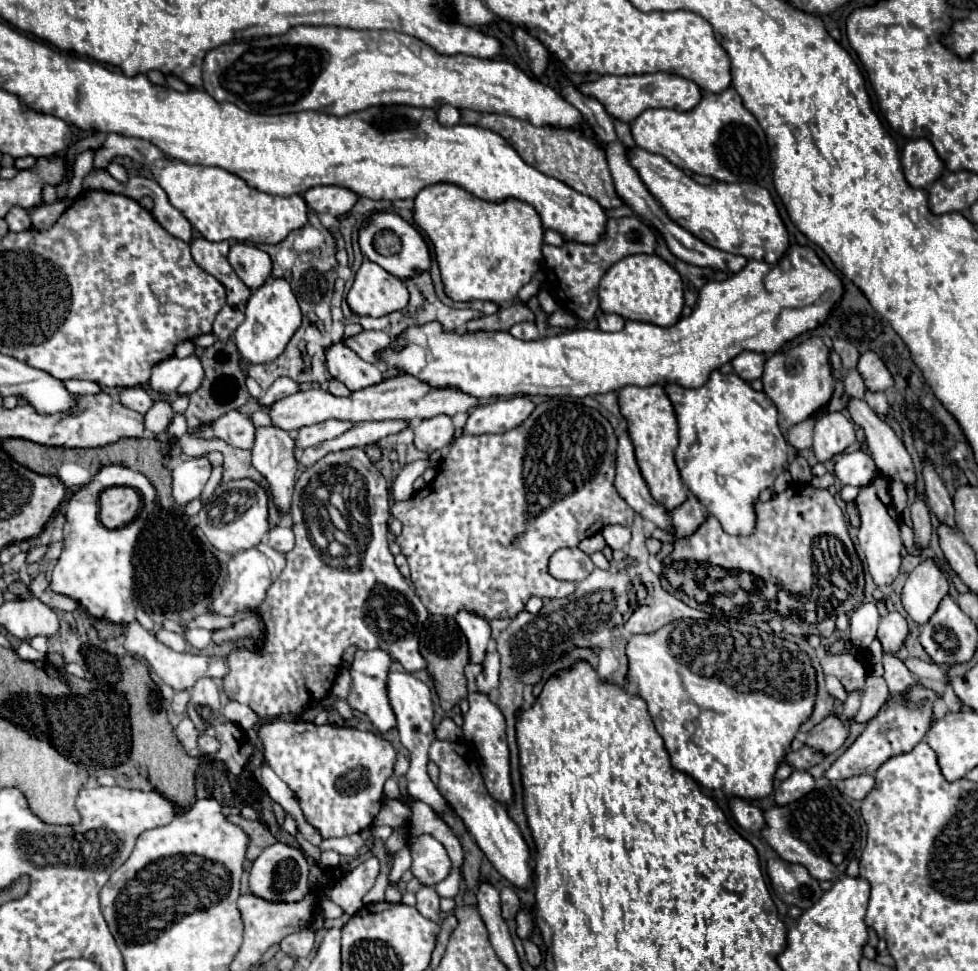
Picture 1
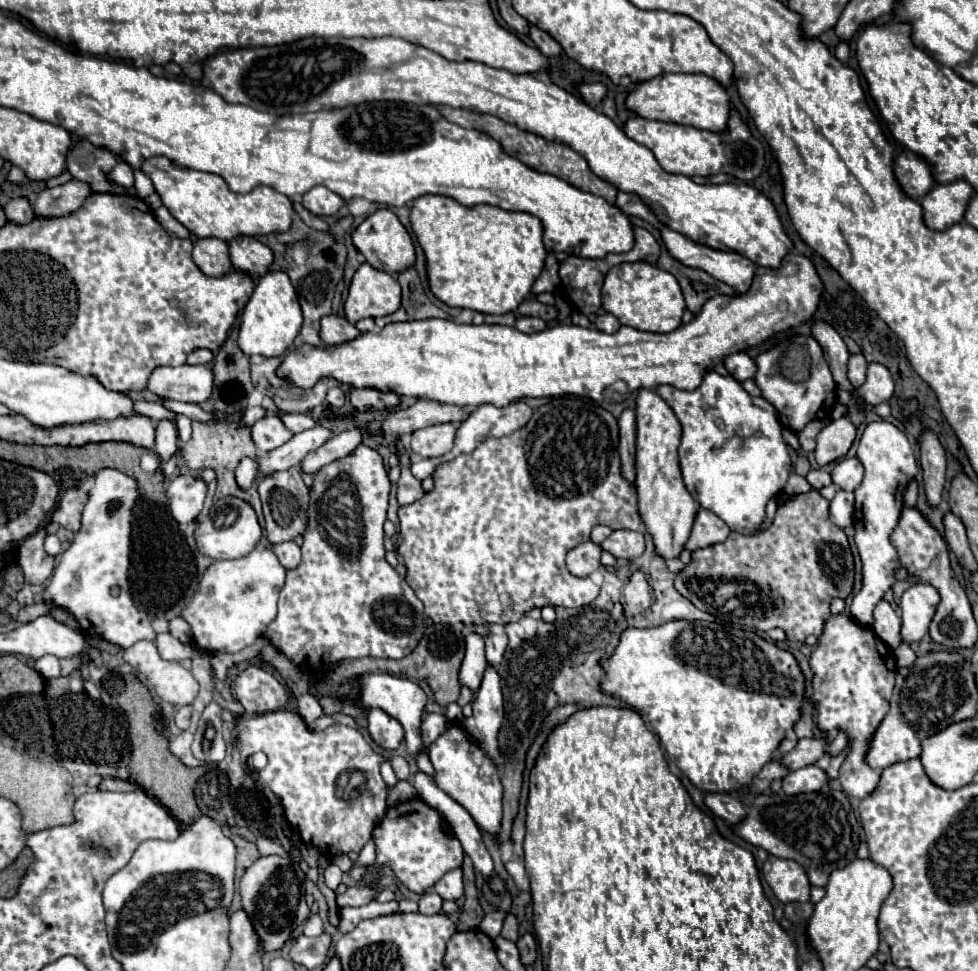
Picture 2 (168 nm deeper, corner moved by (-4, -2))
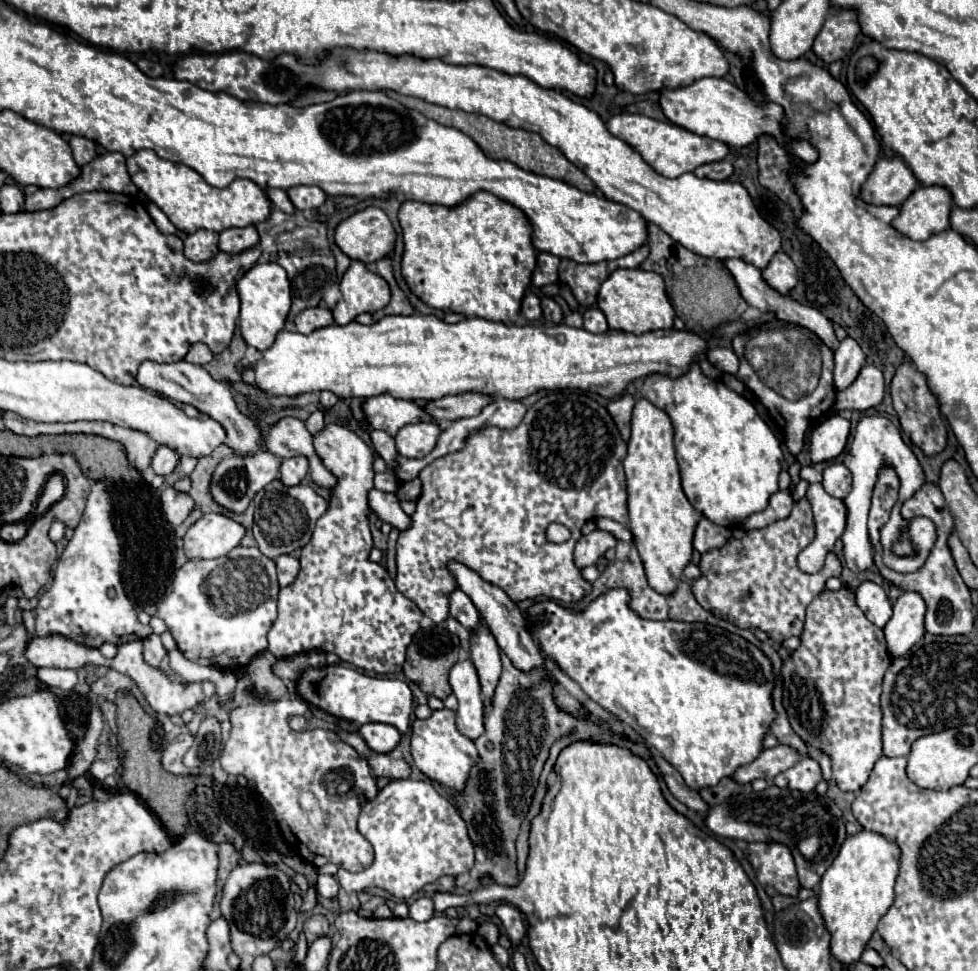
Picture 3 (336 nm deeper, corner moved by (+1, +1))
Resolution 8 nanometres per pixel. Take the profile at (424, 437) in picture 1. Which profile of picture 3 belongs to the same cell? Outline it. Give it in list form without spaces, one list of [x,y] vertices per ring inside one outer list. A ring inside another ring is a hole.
[[[434,422],[406,424],[396,434],[396,450],[404,458],[424,458],[434,450],[440,432]]]

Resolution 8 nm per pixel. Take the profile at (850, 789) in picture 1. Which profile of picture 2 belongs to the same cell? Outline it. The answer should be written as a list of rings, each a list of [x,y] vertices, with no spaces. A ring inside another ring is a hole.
[[[847,615],[831,617],[825,623],[825,631],[809,659],[813,671],[813,701],[817,707],[817,721],[823,733],[831,729],[847,731],[853,741],[853,749],[839,769],[839,781],[847,797],[867,797],[879,783],[879,771],[865,763],[867,741],[875,733],[877,725],[889,711],[889,699],[895,685],[895,657],[893,651],[875,637],[873,629],[859,625]]]

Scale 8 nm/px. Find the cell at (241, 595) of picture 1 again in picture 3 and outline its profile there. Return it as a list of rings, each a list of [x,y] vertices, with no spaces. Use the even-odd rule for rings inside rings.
[[[236,546],[228,556],[216,560],[188,560],[182,568],[178,568],[172,592],[158,604],[156,616],[160,616],[178,650],[184,658],[198,662],[202,666],[226,668],[226,670],[242,670],[248,662],[268,648],[266,634],[276,618],[276,600],[278,600],[278,578],[276,578],[276,564],[274,560],[266,558],[258,548],[242,548]],[[262,574],[268,576],[268,584],[262,584]]]

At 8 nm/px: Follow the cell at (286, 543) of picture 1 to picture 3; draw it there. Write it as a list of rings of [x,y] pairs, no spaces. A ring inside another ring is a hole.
[[[280,556],[276,560],[276,566],[278,566],[278,580],[280,580],[280,586],[290,586],[290,582],[294,582],[294,578],[298,576],[298,570],[300,570],[300,564],[294,556]]]

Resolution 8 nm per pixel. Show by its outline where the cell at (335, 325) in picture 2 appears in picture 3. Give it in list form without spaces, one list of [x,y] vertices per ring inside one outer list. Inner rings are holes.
[[[306,308],[294,318],[294,326],[300,334],[310,334],[330,324],[334,324],[334,320],[332,320],[332,312],[326,308]]]

